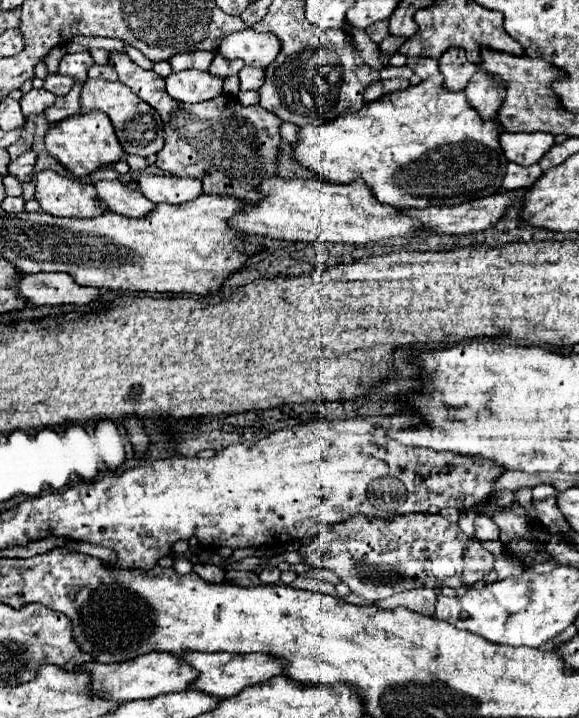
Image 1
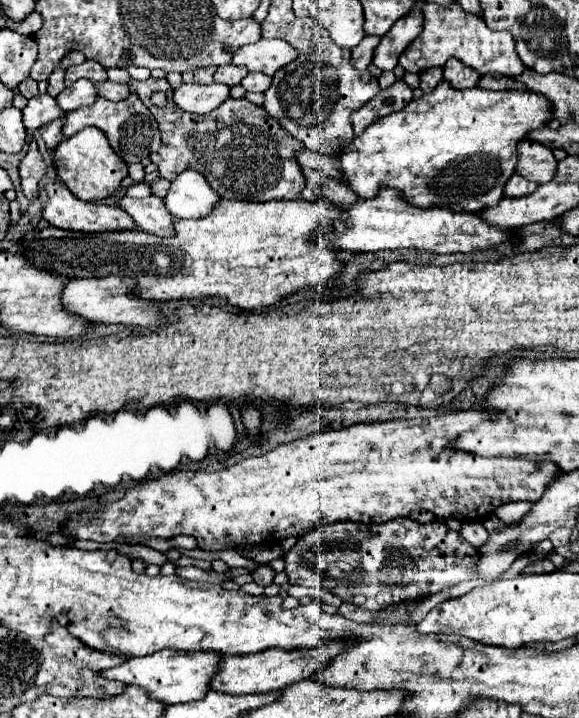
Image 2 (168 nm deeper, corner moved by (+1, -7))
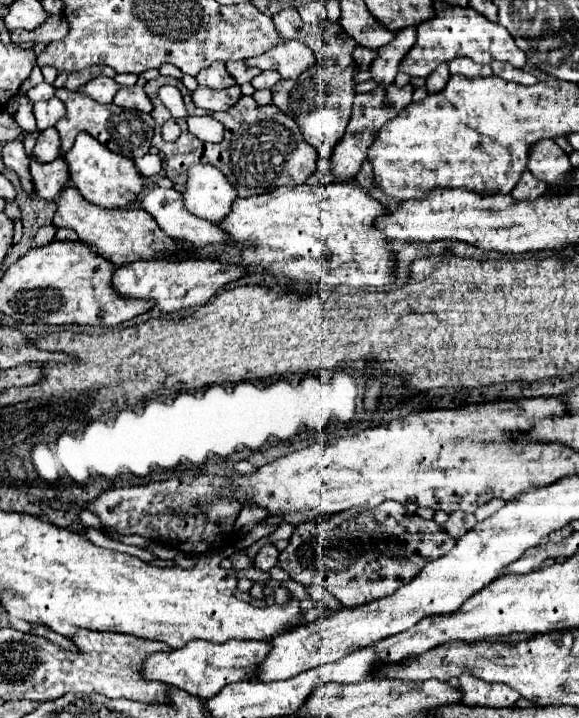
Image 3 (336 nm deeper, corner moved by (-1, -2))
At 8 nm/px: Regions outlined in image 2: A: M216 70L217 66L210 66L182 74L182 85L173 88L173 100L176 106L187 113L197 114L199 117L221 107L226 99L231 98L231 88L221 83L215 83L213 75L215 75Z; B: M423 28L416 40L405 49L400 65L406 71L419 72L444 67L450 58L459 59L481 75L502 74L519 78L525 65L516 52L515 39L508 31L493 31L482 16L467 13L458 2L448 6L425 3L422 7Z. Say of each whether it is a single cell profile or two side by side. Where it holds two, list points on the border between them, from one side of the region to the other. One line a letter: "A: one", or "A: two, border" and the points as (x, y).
A: two, border (183, 82), (202, 84), (214, 82)
B: one

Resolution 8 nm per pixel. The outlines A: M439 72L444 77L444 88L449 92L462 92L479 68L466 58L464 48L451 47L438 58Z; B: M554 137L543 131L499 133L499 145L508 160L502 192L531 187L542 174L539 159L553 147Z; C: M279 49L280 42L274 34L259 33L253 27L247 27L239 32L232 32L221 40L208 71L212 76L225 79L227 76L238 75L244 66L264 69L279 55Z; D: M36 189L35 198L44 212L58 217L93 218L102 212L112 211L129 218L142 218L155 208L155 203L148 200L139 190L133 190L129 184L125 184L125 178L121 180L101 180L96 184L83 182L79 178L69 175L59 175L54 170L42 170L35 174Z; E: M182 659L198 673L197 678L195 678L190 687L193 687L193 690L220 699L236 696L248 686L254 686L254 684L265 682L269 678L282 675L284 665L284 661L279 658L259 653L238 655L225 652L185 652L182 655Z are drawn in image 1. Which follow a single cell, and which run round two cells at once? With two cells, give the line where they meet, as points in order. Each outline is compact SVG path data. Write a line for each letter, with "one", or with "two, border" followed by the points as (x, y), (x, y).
A: one
B: two, border (508, 161), (525, 166), (538, 163)
C: two, border (216, 53), (218, 52), (226, 59), (240, 59), (245, 65)
D: two, border (94, 184), (96, 199), (108, 210)
E: one

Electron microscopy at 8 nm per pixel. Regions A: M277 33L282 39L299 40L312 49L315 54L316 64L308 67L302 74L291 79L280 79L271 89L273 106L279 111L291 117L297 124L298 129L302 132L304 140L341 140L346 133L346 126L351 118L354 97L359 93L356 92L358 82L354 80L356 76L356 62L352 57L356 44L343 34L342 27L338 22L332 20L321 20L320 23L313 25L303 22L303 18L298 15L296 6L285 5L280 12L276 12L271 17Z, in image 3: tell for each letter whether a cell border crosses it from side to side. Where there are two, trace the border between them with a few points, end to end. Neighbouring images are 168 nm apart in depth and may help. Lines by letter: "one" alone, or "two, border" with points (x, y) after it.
A: one

